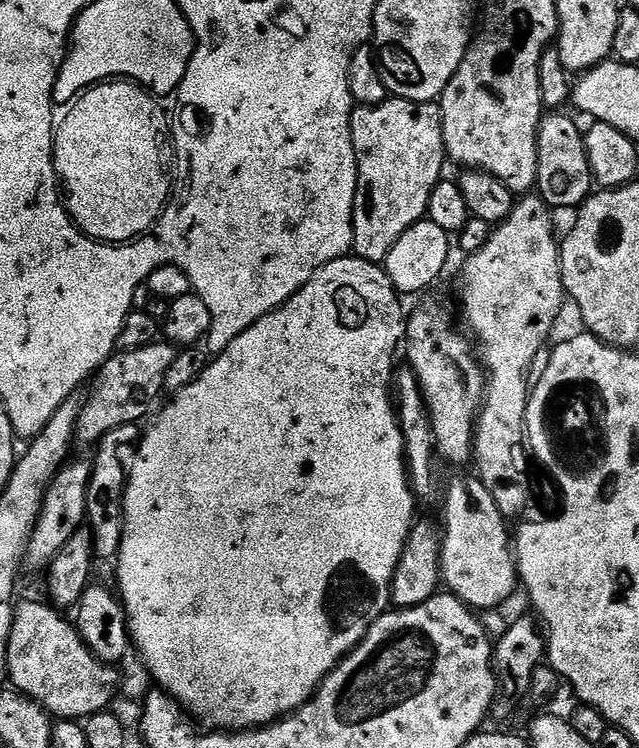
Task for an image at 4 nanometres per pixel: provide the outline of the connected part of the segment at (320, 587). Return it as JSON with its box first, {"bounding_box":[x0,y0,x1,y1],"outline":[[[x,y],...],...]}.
{"bounding_box":[114,254,417,732],"outline":[[[349,254],[330,262],[324,268],[319,268],[314,274],[314,278],[310,278],[310,282],[306,282],[306,286],[302,286],[302,290],[298,290],[298,294],[290,297],[281,308],[276,308],[270,314],[258,318],[258,322],[254,322],[254,326],[250,326],[250,330],[242,330],[242,334],[238,334],[238,338],[234,338],[234,342],[230,342],[226,351],[219,353],[209,363],[208,369],[197,380],[190,382],[190,386],[186,386],[181,392],[175,393],[171,397],[172,401],[165,406],[160,421],[149,432],[147,429],[143,433],[142,439],[135,449],[135,452],[137,451],[136,461],[133,464],[131,461],[128,485],[124,488],[124,529],[122,530],[120,553],[116,556],[114,564],[117,584],[115,587],[118,589],[124,612],[128,615],[128,635],[131,643],[134,645],[135,651],[139,652],[141,658],[146,662],[153,681],[167,692],[187,715],[189,712],[193,716],[189,717],[197,725],[203,726],[205,729],[242,732],[262,728],[266,724],[275,724],[276,721],[283,720],[285,716],[291,716],[307,700],[312,699],[321,682],[336,669],[336,665],[349,652],[353,652],[362,642],[362,638],[370,630],[370,626],[374,622],[378,622],[378,618],[389,611],[392,604],[392,579],[398,570],[398,562],[402,558],[402,550],[406,546],[408,536],[412,533],[412,525],[417,519],[415,500],[417,497],[414,495],[414,488],[410,483],[410,473],[406,463],[404,431],[400,429],[398,408],[394,403],[394,373],[397,371],[396,347],[399,344],[401,347],[406,336],[406,308],[404,312],[400,300],[402,300],[401,293],[396,291],[383,267],[363,260],[361,256]]]}

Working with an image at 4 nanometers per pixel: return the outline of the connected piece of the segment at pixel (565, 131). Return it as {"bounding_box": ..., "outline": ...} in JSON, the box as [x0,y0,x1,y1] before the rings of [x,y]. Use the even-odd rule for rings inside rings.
{"bounding_box":[536,114,594,209],"outline":[[[548,114],[541,119],[540,133],[536,139],[538,146],[538,174],[536,188],[538,195],[549,209],[572,208],[579,209],[580,205],[593,195],[594,181],[590,162],[586,158],[584,132],[568,116]]]}

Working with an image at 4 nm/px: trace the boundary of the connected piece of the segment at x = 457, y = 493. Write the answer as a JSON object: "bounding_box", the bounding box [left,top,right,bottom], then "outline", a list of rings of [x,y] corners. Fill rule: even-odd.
{"bounding_box":[440,475,518,610],"outline":[[[471,475],[456,480],[448,488],[448,509],[442,523],[440,579],[443,587],[473,610],[500,608],[518,592],[514,544],[505,516],[500,513],[490,490]]]}

